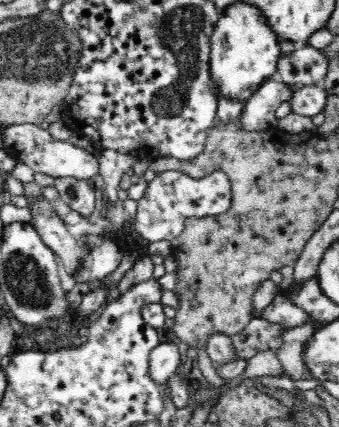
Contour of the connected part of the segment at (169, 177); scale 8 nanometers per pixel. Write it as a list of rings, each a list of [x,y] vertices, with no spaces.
[[[178,170],[160,172],[148,183],[143,196],[137,200],[136,216],[129,220],[123,229],[113,231],[112,237],[120,247],[132,245],[138,238],[146,244],[159,240],[174,240],[190,217],[205,217],[211,220],[214,215],[222,214],[231,206],[231,182],[228,175],[221,171],[212,172],[203,177],[192,177]]]

